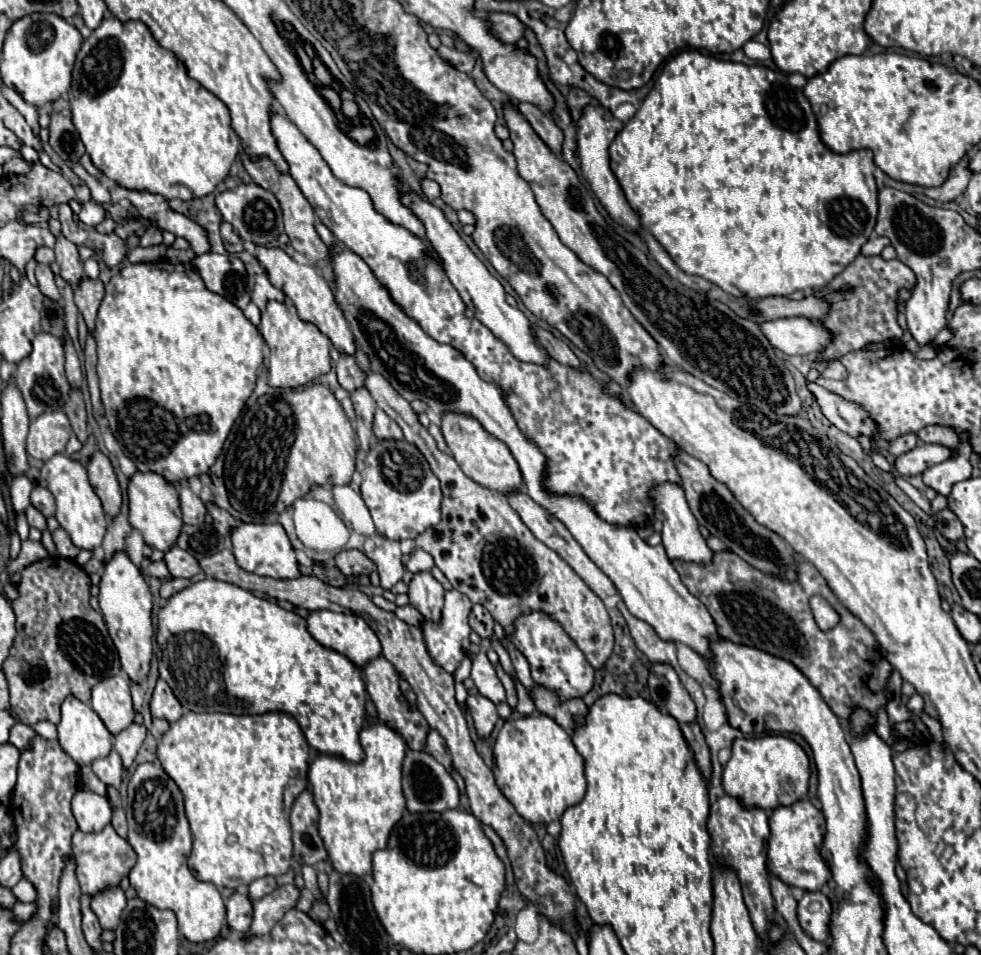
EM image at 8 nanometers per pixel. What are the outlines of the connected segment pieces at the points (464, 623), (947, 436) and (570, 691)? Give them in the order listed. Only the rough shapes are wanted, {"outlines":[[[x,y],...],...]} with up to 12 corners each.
{"outlines":[[[444,594],[440,624],[422,626],[434,664],[448,674],[470,648],[472,602]],[[926,426],[918,438],[928,444],[948,444],[958,452],[958,434],[950,426]],[[532,612],[508,638],[534,682],[584,696],[594,668],[560,624]]]}

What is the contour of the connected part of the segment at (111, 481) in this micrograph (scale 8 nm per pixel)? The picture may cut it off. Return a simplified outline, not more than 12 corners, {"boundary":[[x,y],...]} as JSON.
{"boundary":[[100,450],[86,462],[88,478],[104,512],[122,504],[114,468]]}

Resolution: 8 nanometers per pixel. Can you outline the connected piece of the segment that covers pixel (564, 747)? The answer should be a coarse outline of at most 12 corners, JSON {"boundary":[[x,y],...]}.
{"boundary":[[544,714],[496,736],[500,792],[550,824],[586,792],[584,758]]}

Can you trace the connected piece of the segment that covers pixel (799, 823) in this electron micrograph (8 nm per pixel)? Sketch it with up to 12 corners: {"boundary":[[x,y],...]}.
{"boundary":[[810,800],[770,812],[768,870],[818,892],[824,816]]}

